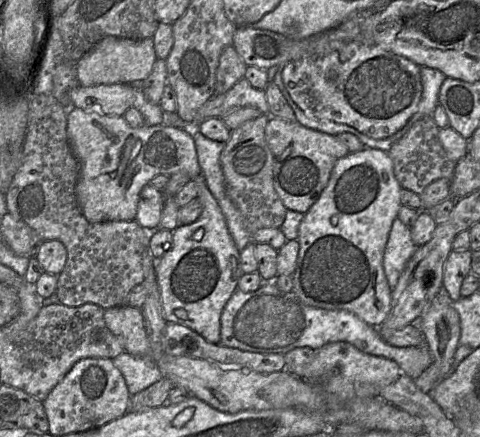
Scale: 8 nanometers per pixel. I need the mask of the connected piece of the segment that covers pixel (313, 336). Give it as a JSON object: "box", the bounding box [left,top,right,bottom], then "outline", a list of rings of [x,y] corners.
{"box":[220,282,433,380],"outline":[[[263,282],[261,287],[253,292],[245,293],[238,288],[226,303],[221,314],[220,344],[230,348],[262,354],[286,354],[298,347],[310,347],[318,350],[333,342],[347,342],[360,351],[387,358],[398,364],[402,374],[413,380],[418,378],[433,362],[426,345],[420,347],[395,347],[388,344],[379,334],[378,328],[365,323],[356,315],[345,310],[327,310],[305,304],[294,292],[285,293],[278,289],[275,282]]]}

